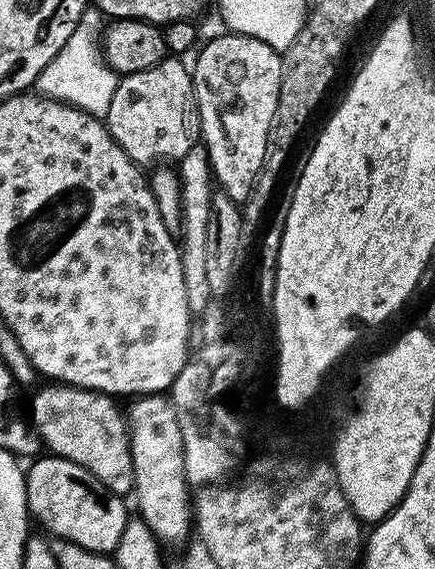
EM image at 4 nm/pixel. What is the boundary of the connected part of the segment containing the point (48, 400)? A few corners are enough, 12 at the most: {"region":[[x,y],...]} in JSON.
{"region":[[46,384],[33,425],[103,486],[130,466],[113,397]]}

